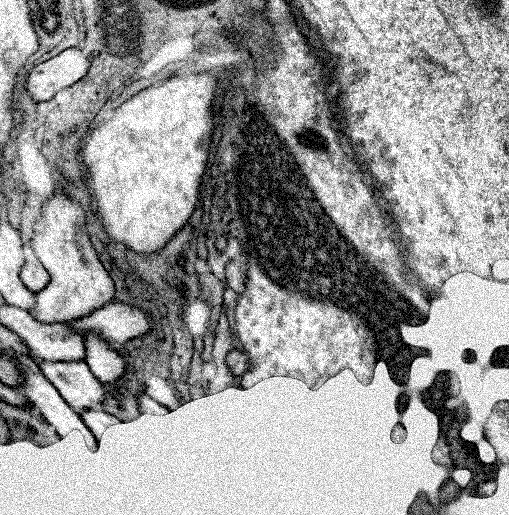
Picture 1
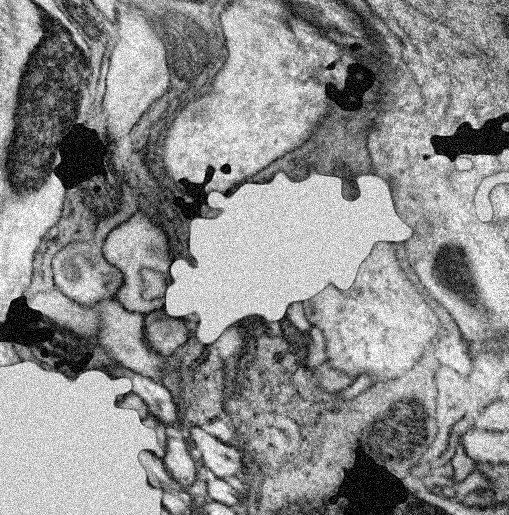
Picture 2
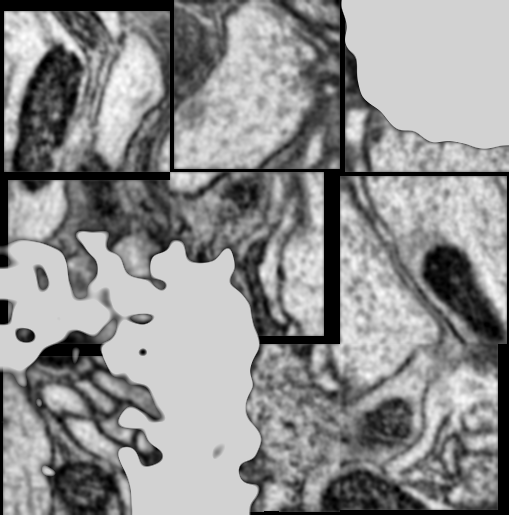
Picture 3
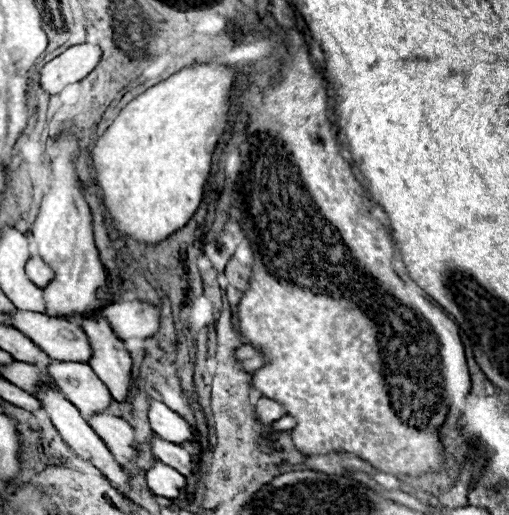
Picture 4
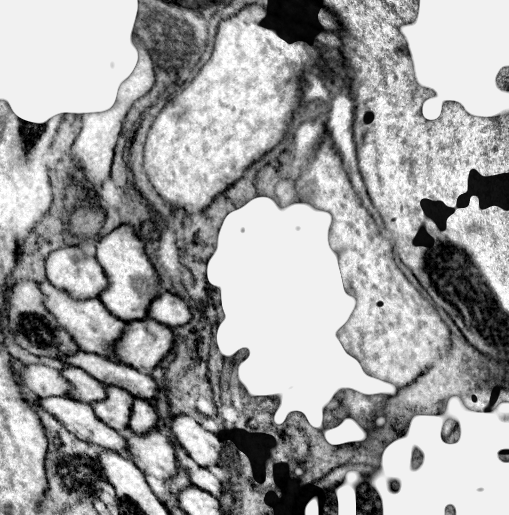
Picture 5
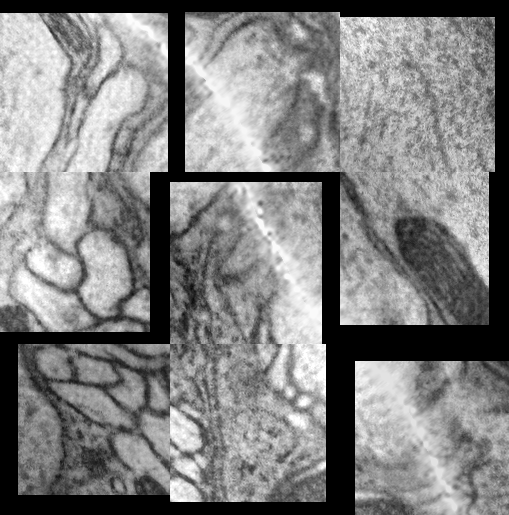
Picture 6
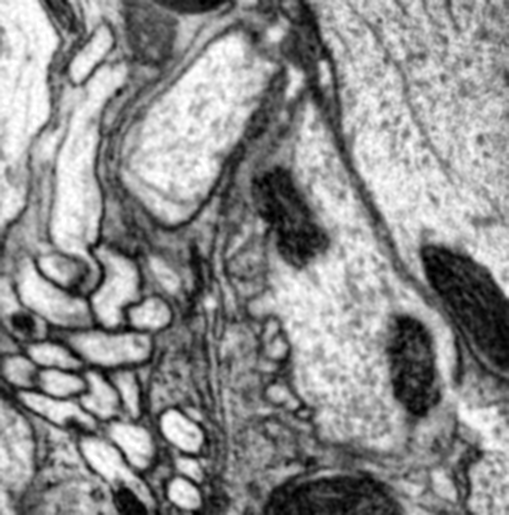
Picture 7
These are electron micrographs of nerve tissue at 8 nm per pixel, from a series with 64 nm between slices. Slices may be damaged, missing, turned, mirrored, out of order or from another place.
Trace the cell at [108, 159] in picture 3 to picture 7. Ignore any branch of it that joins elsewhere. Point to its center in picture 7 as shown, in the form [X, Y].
[74, 227]

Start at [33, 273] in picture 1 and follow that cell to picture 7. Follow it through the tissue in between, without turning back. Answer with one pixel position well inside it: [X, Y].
[68, 274]

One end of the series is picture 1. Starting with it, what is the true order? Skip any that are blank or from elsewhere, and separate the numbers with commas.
1, 4, 7, 6, 5, 3, 2

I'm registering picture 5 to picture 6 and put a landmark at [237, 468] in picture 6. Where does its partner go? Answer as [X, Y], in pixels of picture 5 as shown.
[247, 475]

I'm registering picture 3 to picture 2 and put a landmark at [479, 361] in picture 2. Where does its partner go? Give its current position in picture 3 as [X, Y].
[468, 356]

